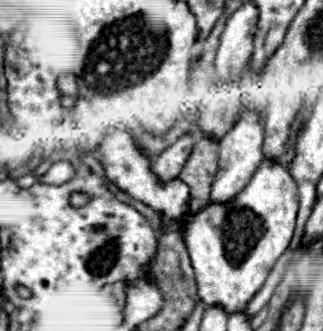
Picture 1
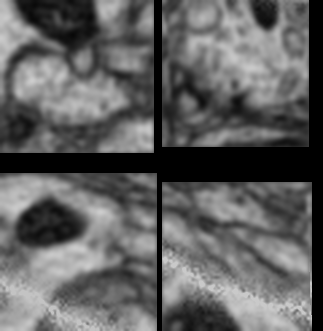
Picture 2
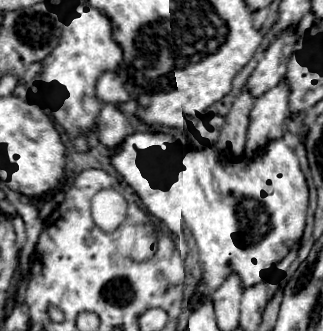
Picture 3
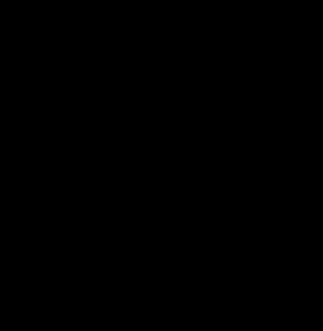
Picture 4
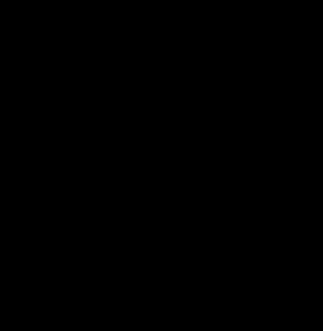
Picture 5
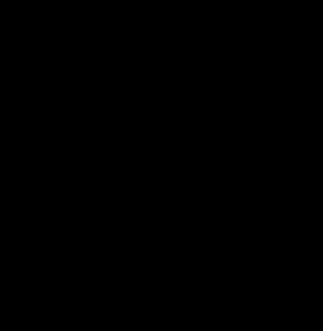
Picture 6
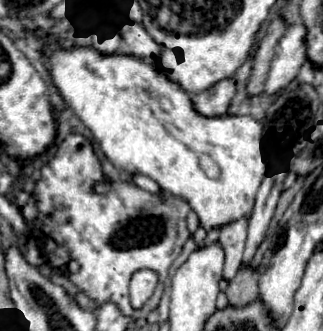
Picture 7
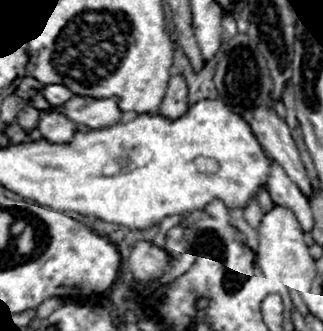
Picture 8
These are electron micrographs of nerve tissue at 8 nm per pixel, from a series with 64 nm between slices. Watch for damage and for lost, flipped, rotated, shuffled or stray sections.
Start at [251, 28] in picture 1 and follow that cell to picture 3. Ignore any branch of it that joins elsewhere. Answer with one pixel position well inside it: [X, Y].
[295, 5]

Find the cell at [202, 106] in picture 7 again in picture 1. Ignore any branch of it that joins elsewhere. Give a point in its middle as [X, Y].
[170, 165]

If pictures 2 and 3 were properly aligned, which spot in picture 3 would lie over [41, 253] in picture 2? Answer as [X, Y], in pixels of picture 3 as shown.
[228, 220]

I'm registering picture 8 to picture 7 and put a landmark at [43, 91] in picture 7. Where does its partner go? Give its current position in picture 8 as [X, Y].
[77, 224]

